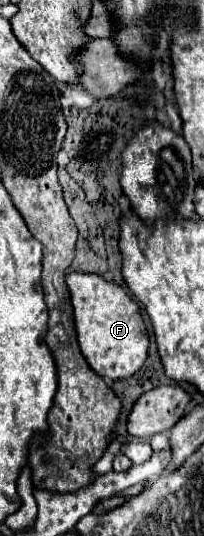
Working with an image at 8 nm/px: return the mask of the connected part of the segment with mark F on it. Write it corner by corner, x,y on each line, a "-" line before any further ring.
68,273
66,279
78,343
88,365
102,377
126,379
134,375
148,355
148,335
140,317
140,307
116,283
108,283
96,273

